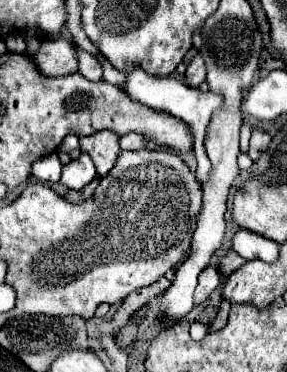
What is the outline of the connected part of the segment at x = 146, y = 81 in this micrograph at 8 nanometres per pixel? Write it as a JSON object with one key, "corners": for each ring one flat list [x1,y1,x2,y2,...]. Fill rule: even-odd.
{"corners":[[135,65,125,75,125,83,121,85,121,89,127,91,131,101,143,103,145,107,151,107,155,111,163,111,163,113,169,113,173,117,179,117,195,131,195,157,197,157,197,163,199,163,197,165,197,179,203,183,203,179,207,177,207,173,211,169,211,163,209,163,209,159,205,155,205,147,203,147,205,131,207,131,207,125,209,125,213,113,223,107,223,95,215,95,213,91,193,89,193,87,181,83,179,79,173,79,173,77,151,77,139,65]]}

